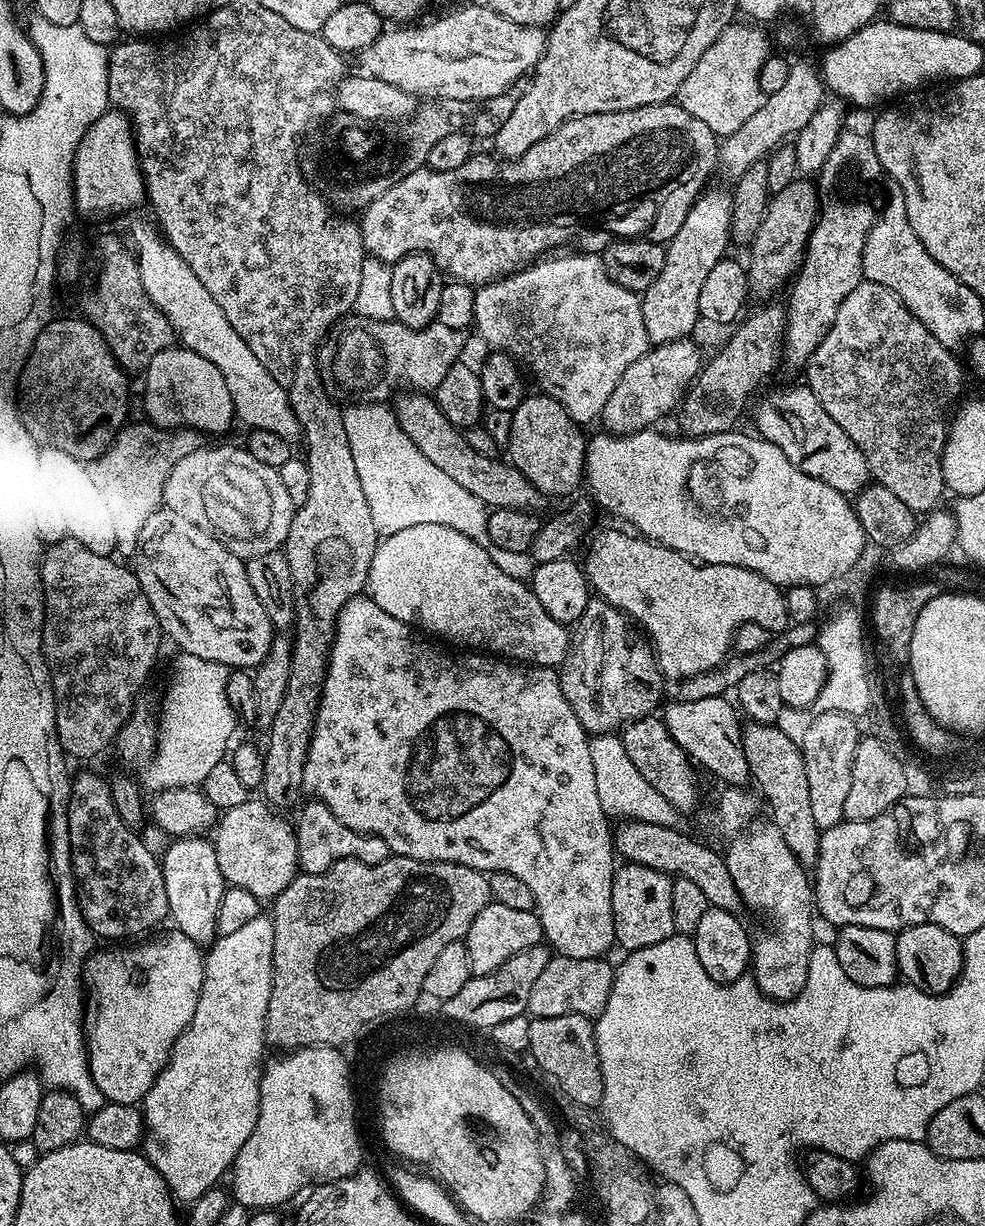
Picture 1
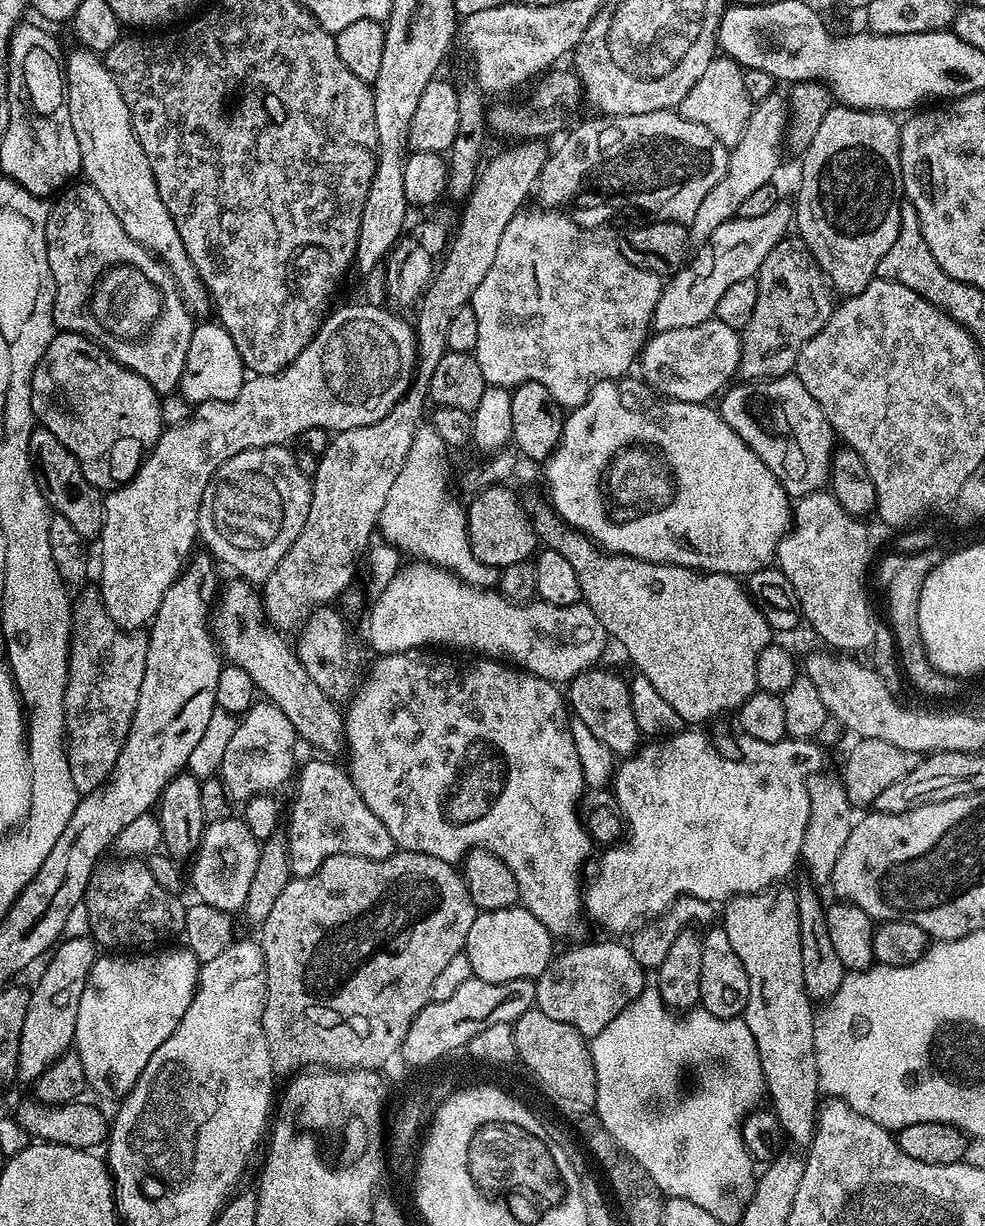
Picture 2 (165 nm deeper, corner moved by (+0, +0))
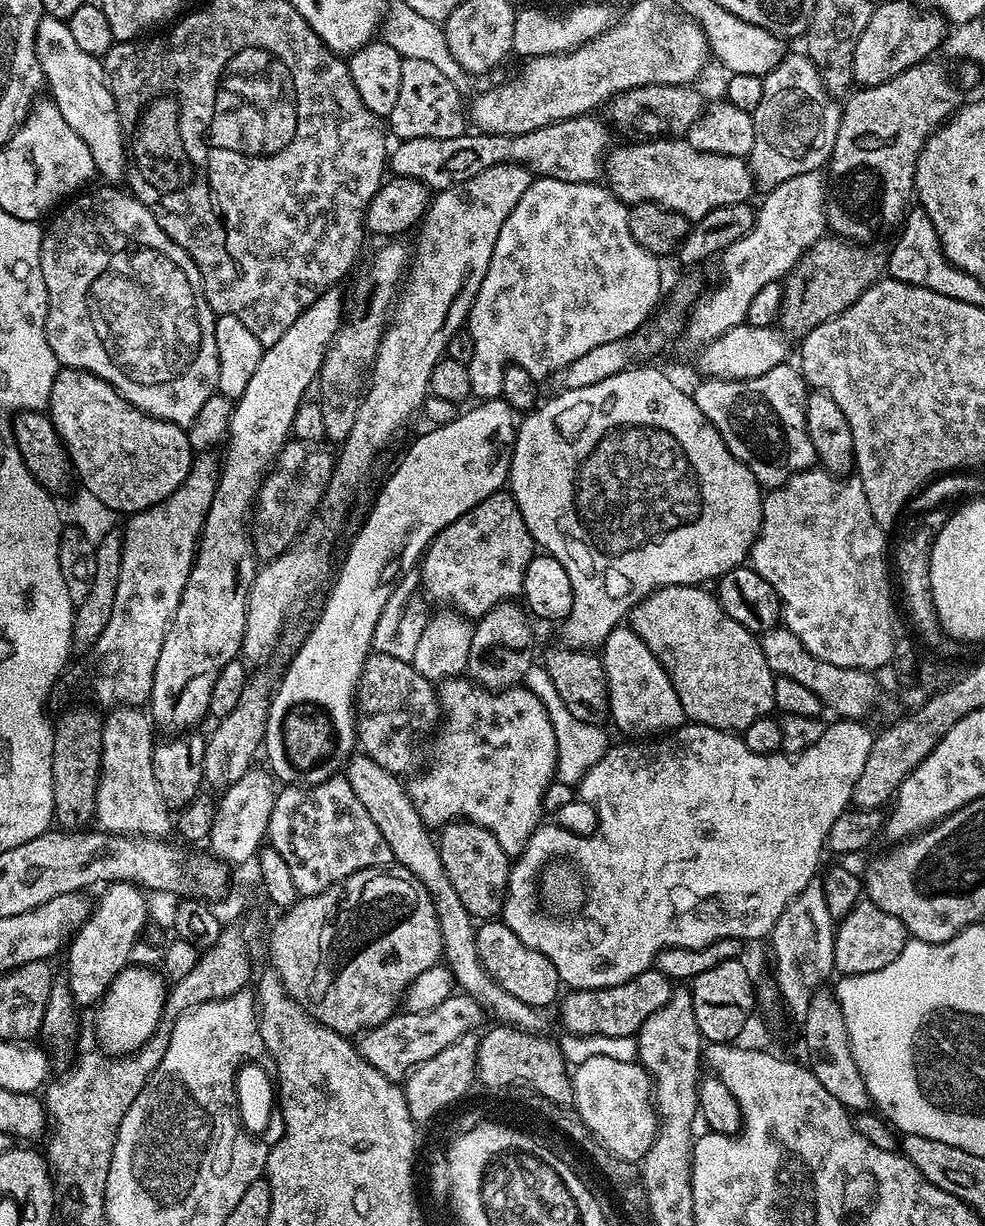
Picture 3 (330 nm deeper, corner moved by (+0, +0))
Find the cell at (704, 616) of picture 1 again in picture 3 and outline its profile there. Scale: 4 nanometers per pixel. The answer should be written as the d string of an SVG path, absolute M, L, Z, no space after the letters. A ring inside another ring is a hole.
M675 584L658 588L632 609L630 626L638 634L638 638L642 638L642 642L650 646L658 662L662 662L678 694L678 702L682 702L685 717L691 723L714 726L723 732L743 734L750 722L773 715L776 707L776 676L766 662L766 654L762 654L757 633L746 630L742 622L734 622L734 618L730 618L730 614L722 610L720 599L706 589L707 587L694 584Z

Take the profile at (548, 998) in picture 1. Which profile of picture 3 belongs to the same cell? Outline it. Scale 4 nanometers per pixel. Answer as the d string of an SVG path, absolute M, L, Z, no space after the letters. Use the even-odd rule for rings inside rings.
M649 970L618 986L577 988L559 1001L560 1020L569 1028L569 1033L577 1036L635 1036L642 1022L646 1022L654 1010L662 1010L662 1006L666 1006L673 987L673 981L668 977Z

